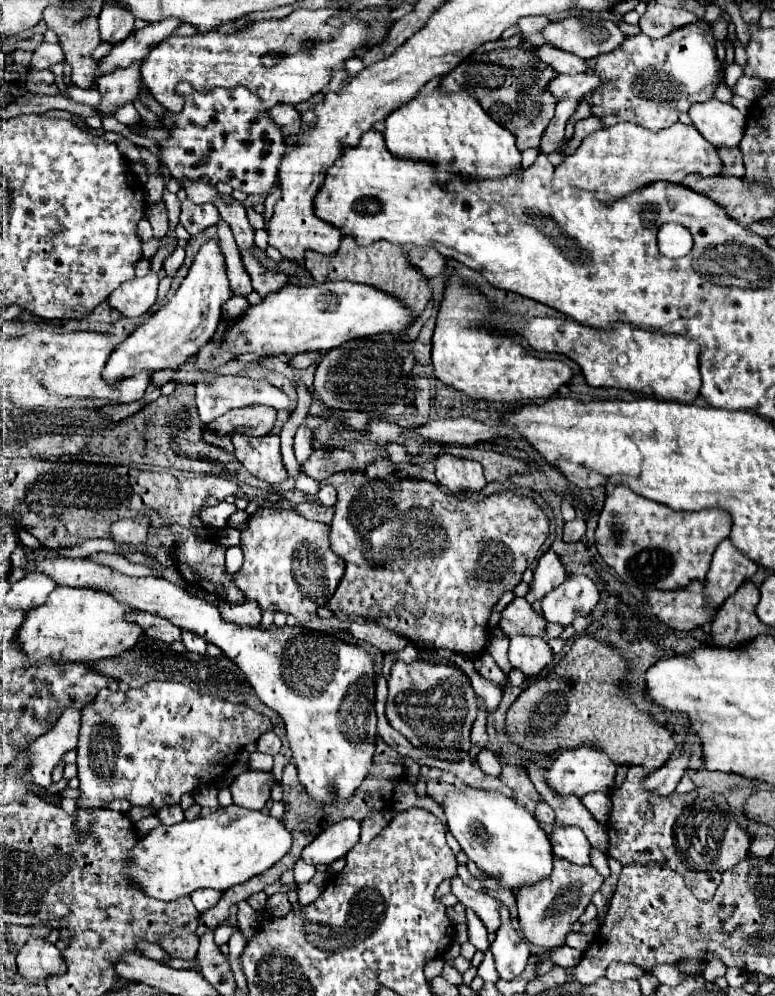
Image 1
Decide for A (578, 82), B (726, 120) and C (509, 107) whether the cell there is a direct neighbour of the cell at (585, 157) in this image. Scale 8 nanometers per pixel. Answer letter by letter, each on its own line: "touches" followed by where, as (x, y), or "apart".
A: apart
B: touches (704, 137)
C: apart

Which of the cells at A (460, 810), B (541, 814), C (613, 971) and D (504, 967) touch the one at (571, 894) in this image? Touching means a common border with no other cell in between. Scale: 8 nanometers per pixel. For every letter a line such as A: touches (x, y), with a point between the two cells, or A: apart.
A: touches (541, 880)
B: apart
C: apart
D: touches (524, 939)

